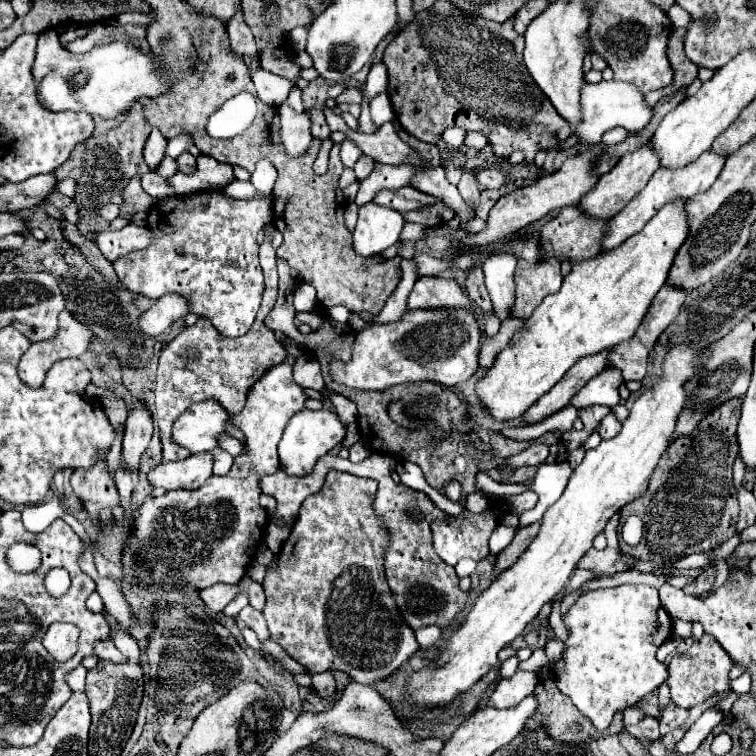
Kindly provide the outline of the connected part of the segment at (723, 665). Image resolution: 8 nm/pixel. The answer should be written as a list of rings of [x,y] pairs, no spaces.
[[[705,634],[689,650],[679,652],[671,658],[669,678],[667,678],[667,684],[671,688],[671,700],[681,708],[693,708],[695,704],[705,702],[715,692],[727,692],[731,666],[733,666],[733,662],[727,656],[727,652],[721,648],[721,644]]]

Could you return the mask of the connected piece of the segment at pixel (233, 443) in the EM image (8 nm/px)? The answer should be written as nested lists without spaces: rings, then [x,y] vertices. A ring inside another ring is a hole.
[[[225,438],[223,442],[219,442],[219,448],[223,448],[223,450],[227,450],[233,458],[237,458],[237,456],[241,456],[243,454],[243,450],[245,450],[245,446],[237,440],[237,438]]]

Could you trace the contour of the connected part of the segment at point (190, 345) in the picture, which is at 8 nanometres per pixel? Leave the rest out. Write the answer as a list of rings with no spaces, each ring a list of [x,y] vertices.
[[[273,226],[267,228],[265,240],[259,250],[261,268],[265,274],[265,294],[263,304],[259,308],[257,320],[251,326],[251,330],[245,336],[239,338],[227,338],[211,324],[207,318],[199,318],[197,324],[185,328],[177,338],[173,338],[159,356],[157,366],[157,380],[155,380],[155,422],[161,430],[161,444],[163,444],[163,460],[183,460],[190,456],[188,450],[182,448],[173,440],[171,428],[173,422],[195,402],[215,398],[219,400],[227,410],[239,414],[245,406],[247,392],[251,390],[251,384],[259,380],[269,368],[275,364],[285,362],[289,352],[285,346],[275,338],[271,330],[265,328],[263,320],[273,310],[277,300],[277,268],[275,268],[275,248],[271,248],[269,234],[273,232]]]

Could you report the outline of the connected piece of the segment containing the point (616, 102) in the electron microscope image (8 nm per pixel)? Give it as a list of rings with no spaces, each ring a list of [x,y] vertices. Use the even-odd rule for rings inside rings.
[[[599,82],[597,84],[583,84],[581,88],[581,120],[575,126],[575,134],[579,136],[579,144],[597,144],[601,136],[617,126],[623,126],[629,132],[639,132],[651,120],[651,108],[647,108],[643,94],[631,84],[621,82]]]

